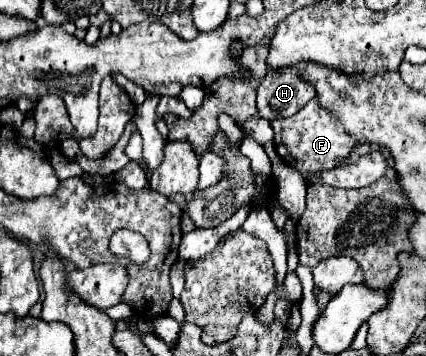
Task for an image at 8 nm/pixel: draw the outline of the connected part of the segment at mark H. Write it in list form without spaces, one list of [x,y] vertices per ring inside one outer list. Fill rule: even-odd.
[[[292,68],[280,72],[270,72],[260,84],[258,92],[258,112],[260,116],[274,120],[278,116],[292,116],[304,104],[316,96],[316,88]]]

